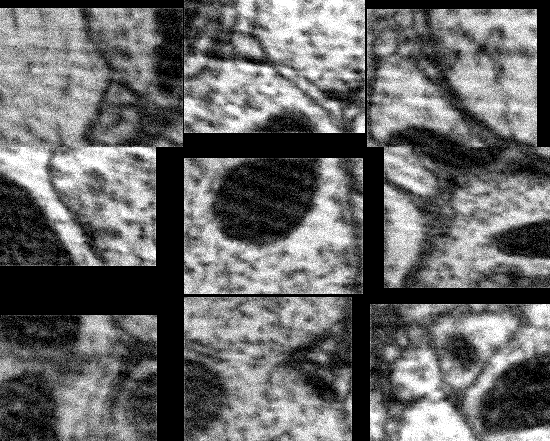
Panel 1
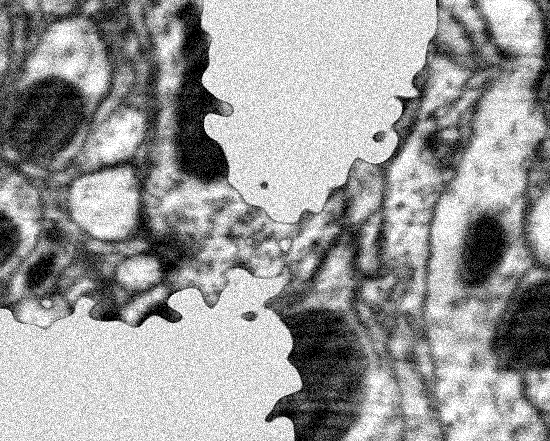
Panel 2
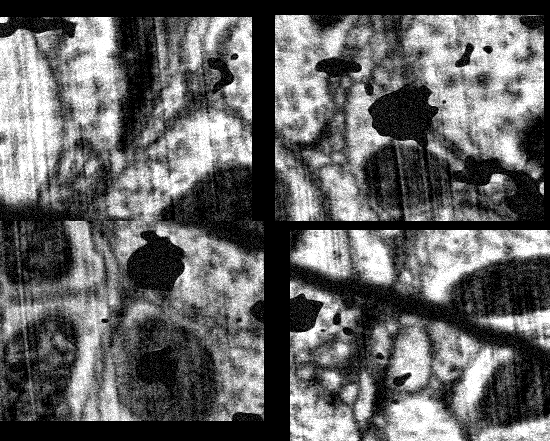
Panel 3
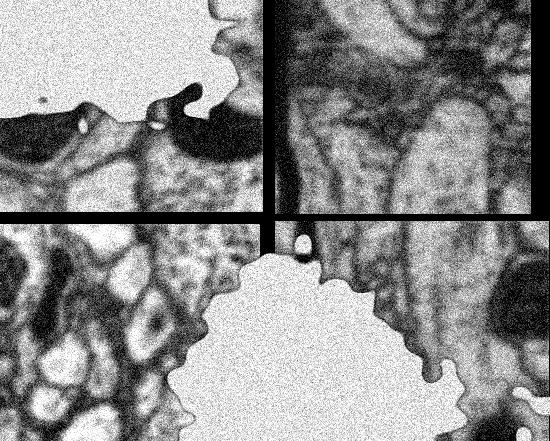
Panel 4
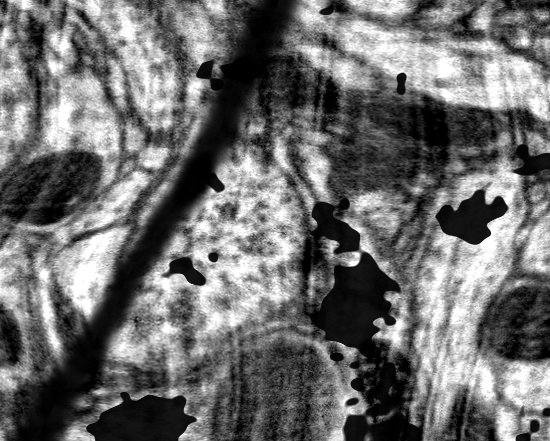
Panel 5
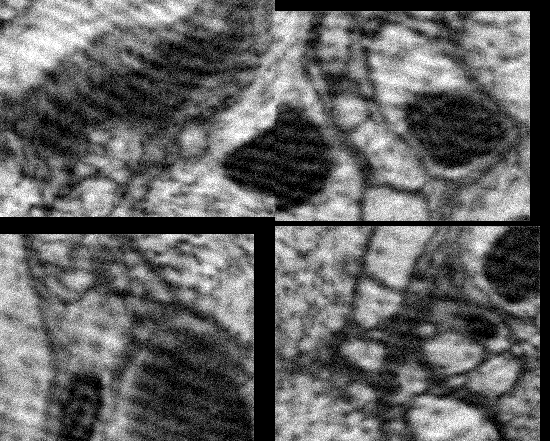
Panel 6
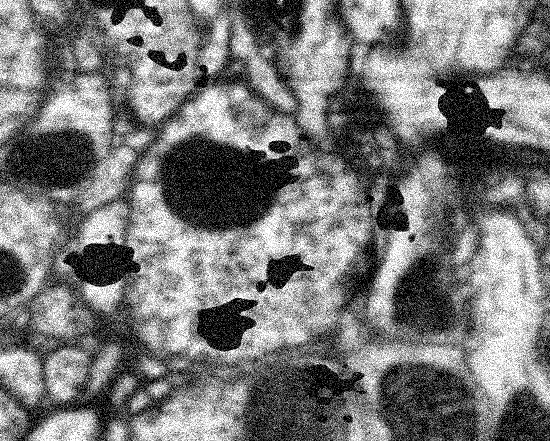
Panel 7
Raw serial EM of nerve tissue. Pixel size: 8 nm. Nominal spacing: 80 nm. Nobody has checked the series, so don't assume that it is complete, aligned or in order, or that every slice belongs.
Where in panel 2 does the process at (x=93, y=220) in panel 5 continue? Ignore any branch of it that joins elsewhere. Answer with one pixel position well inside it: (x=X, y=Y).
(x=112, y=144)

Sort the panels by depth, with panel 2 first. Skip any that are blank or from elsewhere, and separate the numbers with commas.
2, 4, 6, 5, 7, 3, 1

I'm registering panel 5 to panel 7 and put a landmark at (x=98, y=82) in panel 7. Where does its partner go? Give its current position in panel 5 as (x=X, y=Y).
(x=91, y=89)

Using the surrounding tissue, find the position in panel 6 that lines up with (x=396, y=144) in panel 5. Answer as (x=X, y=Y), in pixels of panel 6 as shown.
(x=64, y=159)

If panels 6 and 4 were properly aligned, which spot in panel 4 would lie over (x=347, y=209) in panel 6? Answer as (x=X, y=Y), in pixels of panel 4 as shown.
(x=152, y=174)

